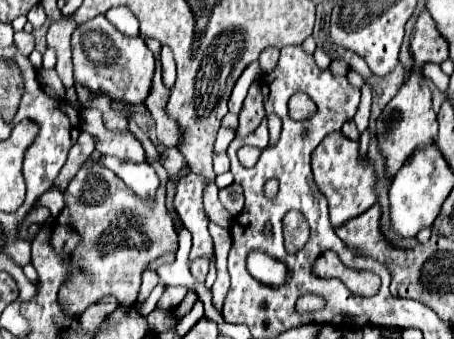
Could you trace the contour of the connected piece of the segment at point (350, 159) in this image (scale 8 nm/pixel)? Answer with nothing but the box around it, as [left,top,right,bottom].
[311,131,377,227]

